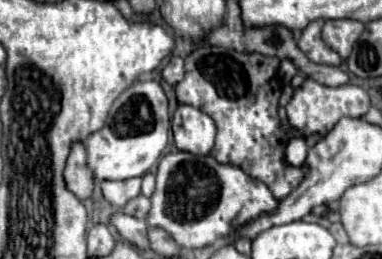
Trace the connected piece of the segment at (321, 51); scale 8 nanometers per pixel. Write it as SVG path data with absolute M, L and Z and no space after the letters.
M317 21L309 23L297 41L297 47L309 57L313 63L327 63L327 65L339 65L341 57L329 49L321 39L321 25Z

